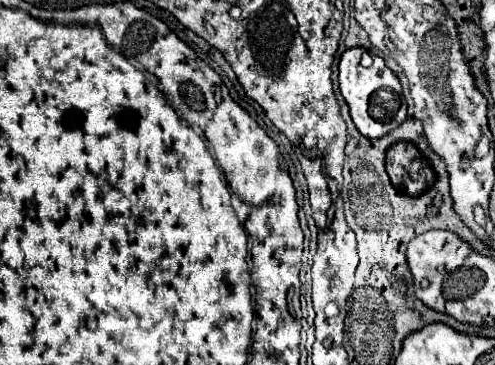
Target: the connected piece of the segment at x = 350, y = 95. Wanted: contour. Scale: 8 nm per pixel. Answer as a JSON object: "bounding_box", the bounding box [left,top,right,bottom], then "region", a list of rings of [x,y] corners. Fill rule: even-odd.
{"bounding_box":[340,47,406,139],"region":[[[352,47],[352,49],[346,49],[342,53],[342,59],[340,59],[340,93],[344,95],[344,99],[350,107],[350,115],[352,115],[354,125],[358,127],[358,131],[364,137],[380,139],[388,131],[396,129],[406,119],[406,101],[404,101],[404,97],[400,97],[402,87],[400,87],[398,77],[386,67],[382,57],[372,55],[374,63],[368,69],[360,65],[360,55],[364,51],[366,51],[364,47]],[[378,91],[380,91],[380,99],[376,99],[376,103],[372,105],[372,99]]]}

